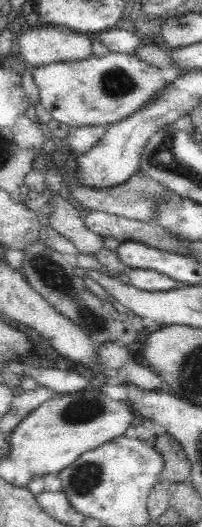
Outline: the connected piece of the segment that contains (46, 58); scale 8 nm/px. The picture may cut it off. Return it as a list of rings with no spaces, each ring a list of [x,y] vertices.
[[[39,24],[18,34],[16,52],[31,69],[52,62],[84,60],[92,56],[93,43],[86,33]]]

